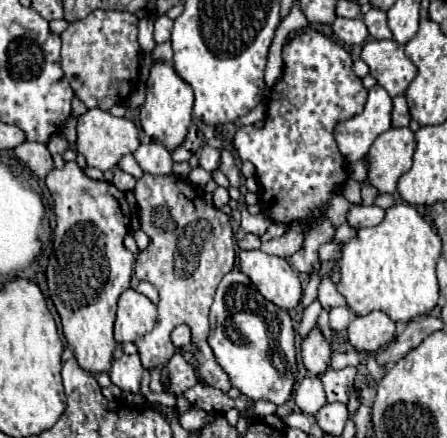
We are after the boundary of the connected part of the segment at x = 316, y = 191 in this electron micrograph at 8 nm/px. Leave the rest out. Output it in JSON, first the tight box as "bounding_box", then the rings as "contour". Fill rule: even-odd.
{"bounding_box":[234,28,368,274],"contour":[[[312,28],[296,34],[290,42],[286,42],[282,58],[284,58],[284,74],[270,92],[264,128],[242,126],[234,136],[234,150],[240,158],[248,158],[256,166],[256,180],[260,186],[260,206],[270,220],[284,224],[308,220],[304,246],[290,256],[290,264],[298,272],[310,274],[314,264],[318,262],[320,244],[330,242],[336,230],[326,218],[326,202],[334,194],[334,188],[344,184],[344,180],[348,178],[348,164],[344,162],[344,156],[338,152],[334,140],[334,126],[340,120],[346,120],[364,108],[368,90],[362,86],[360,78],[352,72],[350,54],[340,44],[332,42],[328,36]]]}

